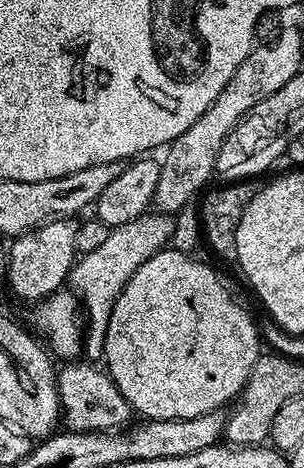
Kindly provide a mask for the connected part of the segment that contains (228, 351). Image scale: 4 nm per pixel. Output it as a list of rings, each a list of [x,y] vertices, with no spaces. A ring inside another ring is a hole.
[[[165,250],[154,254],[126,282],[114,310],[110,326],[106,326],[103,363],[108,376],[118,386],[122,398],[144,420],[181,420],[198,418],[198,414],[221,411],[224,403],[235,401],[244,391],[244,383],[254,370],[254,362],[262,355],[260,336],[252,316],[228,293],[220,276],[208,264],[192,260],[189,253]],[[148,352],[148,368],[138,370],[140,354]]]

